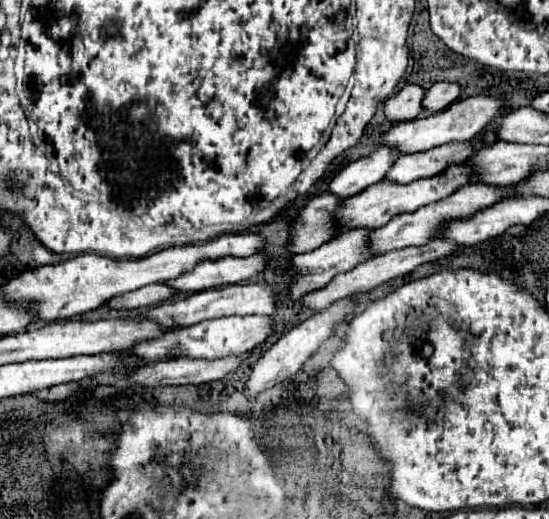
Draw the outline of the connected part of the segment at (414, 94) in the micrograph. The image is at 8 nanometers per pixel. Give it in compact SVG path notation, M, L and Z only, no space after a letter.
M406 84L398 94L390 96L384 104L384 114L392 122L408 122L416 120L422 110L424 88L420 84Z

